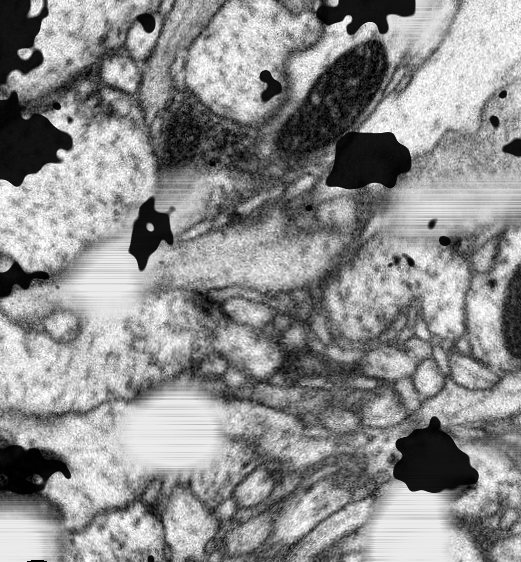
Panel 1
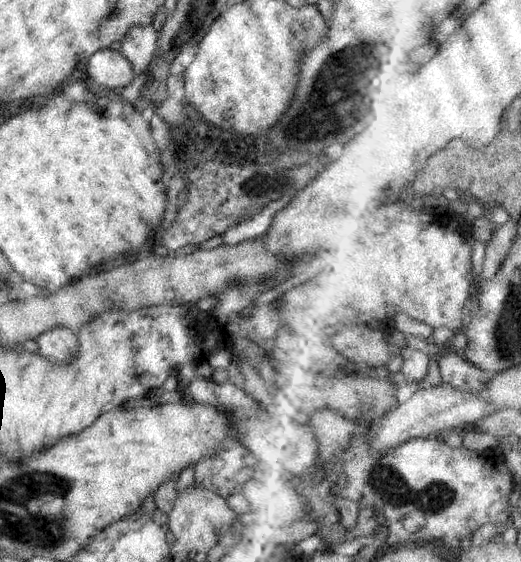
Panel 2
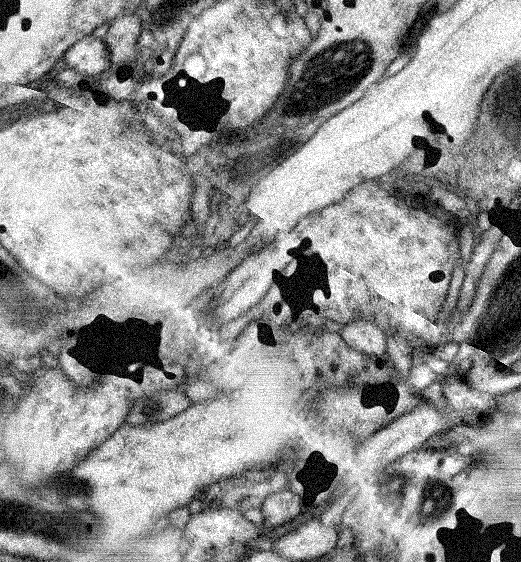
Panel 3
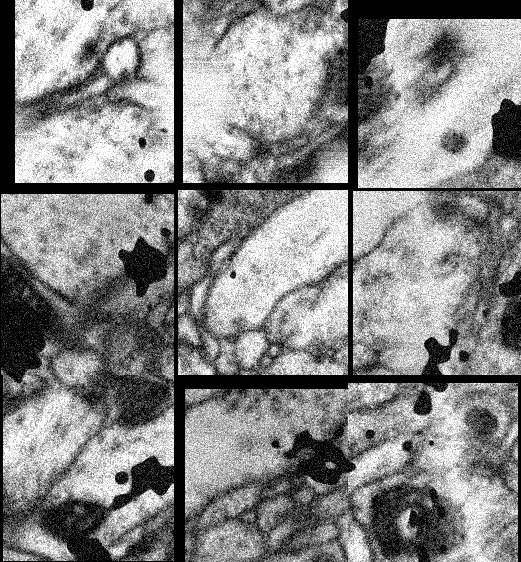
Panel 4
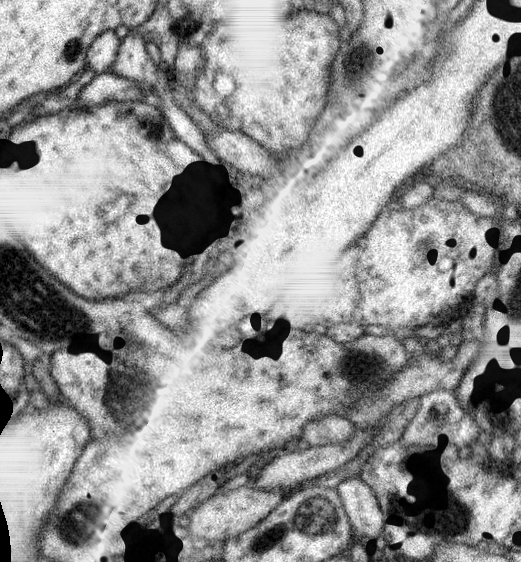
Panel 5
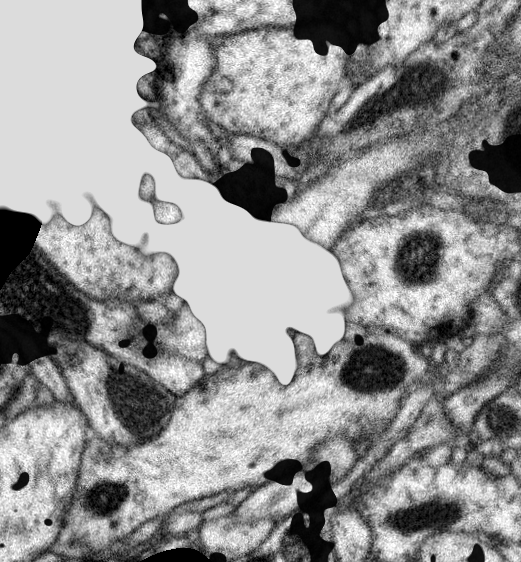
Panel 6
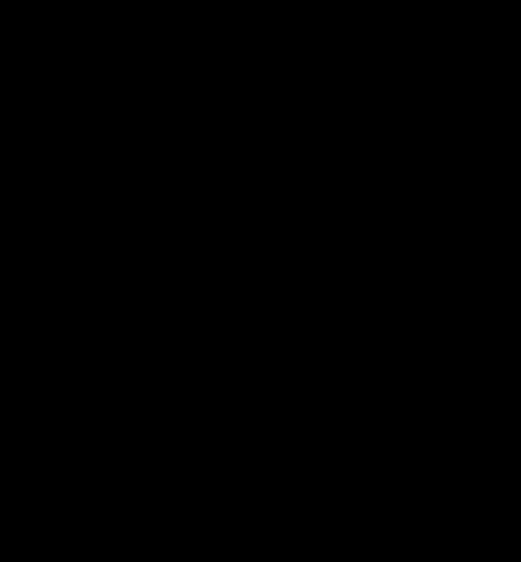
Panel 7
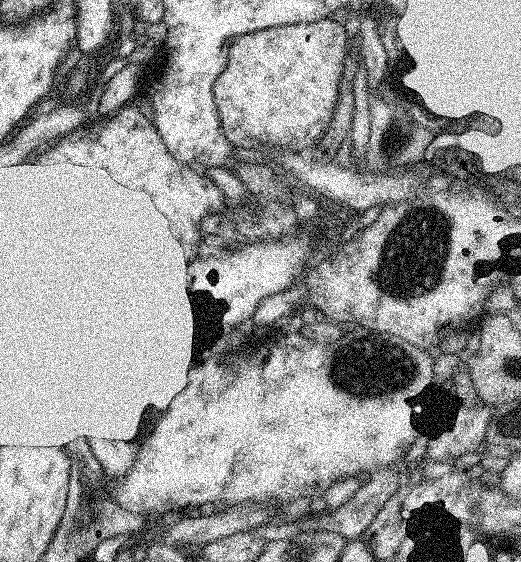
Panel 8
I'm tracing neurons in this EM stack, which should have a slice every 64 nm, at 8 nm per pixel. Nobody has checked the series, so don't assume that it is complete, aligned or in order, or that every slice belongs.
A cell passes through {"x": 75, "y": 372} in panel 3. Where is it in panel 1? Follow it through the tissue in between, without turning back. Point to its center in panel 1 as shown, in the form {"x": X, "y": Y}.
{"x": 61, "y": 325}

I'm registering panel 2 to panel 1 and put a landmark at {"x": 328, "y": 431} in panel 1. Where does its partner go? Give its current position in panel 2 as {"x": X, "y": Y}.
{"x": 316, "y": 428}

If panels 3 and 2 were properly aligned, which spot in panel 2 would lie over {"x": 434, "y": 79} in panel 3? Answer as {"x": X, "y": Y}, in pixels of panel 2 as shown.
{"x": 455, "y": 86}

